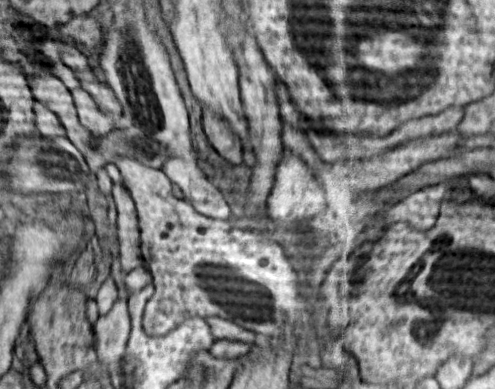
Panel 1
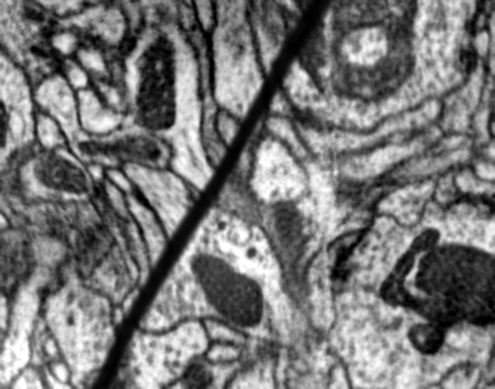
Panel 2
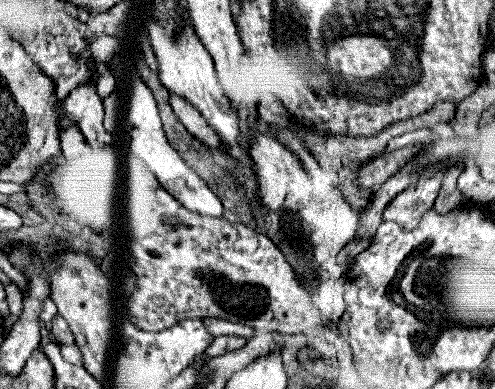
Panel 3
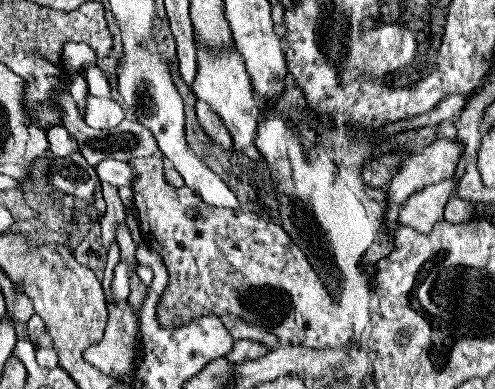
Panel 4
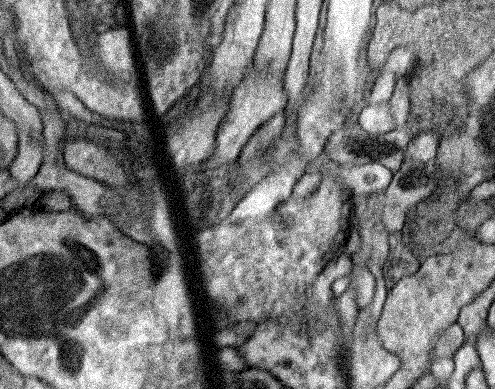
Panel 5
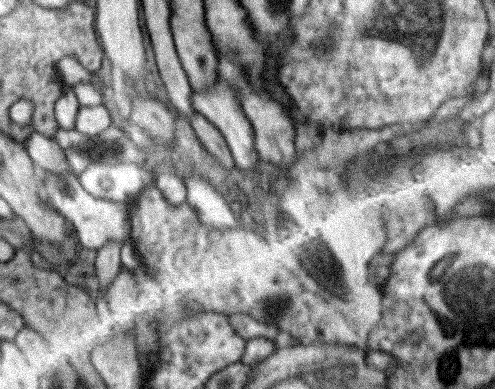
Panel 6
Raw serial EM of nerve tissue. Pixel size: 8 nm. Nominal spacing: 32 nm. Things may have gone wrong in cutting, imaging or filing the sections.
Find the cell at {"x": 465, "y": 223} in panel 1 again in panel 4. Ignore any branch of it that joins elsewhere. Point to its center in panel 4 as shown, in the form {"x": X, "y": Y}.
{"x": 443, "y": 308}

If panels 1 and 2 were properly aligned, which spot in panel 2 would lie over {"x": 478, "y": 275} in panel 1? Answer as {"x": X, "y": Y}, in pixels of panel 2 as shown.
{"x": 470, "y": 276}

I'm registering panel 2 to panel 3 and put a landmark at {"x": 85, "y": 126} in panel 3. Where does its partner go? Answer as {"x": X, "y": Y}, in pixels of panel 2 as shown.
{"x": 61, "y": 120}

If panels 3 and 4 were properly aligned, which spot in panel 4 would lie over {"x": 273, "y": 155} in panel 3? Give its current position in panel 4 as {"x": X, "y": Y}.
{"x": 278, "y": 147}

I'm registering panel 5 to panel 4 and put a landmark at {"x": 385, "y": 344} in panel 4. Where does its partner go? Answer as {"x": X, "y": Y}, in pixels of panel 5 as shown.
{"x": 138, "y": 336}

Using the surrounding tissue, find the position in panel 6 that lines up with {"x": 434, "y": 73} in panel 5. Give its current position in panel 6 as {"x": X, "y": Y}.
{"x": 35, "y": 76}

